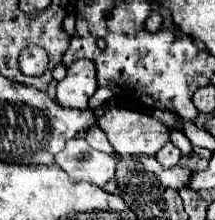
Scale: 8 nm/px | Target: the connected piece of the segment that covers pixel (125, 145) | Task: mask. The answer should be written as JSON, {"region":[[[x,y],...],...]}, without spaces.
{"region":[[[110,106],[98,124],[106,132],[114,150],[122,156],[154,156],[164,144],[170,142],[170,128],[146,112]]]}

